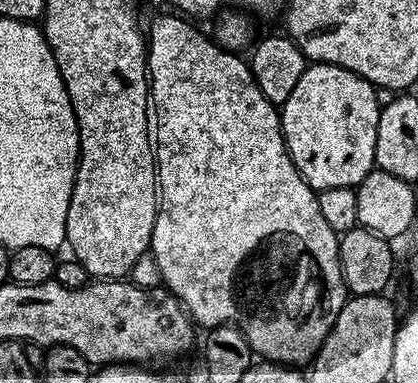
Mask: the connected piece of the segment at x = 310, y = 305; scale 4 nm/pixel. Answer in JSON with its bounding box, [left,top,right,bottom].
[146,16,349,367]

